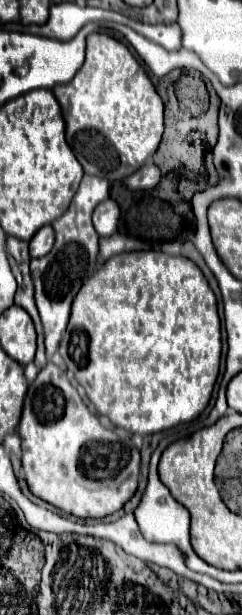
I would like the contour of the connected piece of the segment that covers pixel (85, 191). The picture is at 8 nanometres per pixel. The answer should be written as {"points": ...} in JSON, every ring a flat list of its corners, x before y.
{"points":[[84,174,80,188,74,194,68,210,52,224,52,228,56,232,54,248,46,256,30,260,30,272,32,272,32,280,34,280,34,288,36,288,36,306,38,306,42,326,44,326,44,336,46,336,46,354,54,354,58,350,62,334,68,326,72,300,78,294,84,280,88,280,96,270,98,234,92,226,90,216,92,216,94,208,110,196,108,190,110,190,108,180,100,180,98,176]]}

